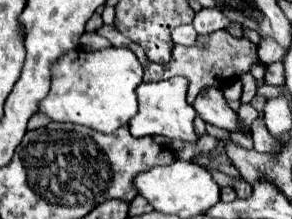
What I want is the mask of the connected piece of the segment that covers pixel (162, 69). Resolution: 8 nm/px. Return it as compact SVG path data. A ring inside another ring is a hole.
M102 26L102 28L98 28L98 34L100 34L100 36L106 36L106 38L112 42L112 46L128 46L130 50L134 50L134 54L138 56L140 64L144 66L144 82L168 80L168 78L174 78L174 76L184 76L184 78L188 78L188 82L190 82L190 86L188 86L188 102L190 102L190 104L194 102L196 94L198 94L200 90L204 90L206 86L224 86L226 80L236 78L240 72L248 72L250 66L252 66L254 62L258 62L256 44L252 44L252 42L246 40L246 38L234 38L234 36L228 34L226 30L218 30L218 32L212 32L212 34L205 36L206 48L204 48L204 46L198 46L198 44L194 44L194 46L190 46L190 48L176 44L176 46L174 46L174 52L172 52L172 60L170 60L168 64L148 62L148 58L146 58L146 54L142 52L142 48L140 48L136 42L124 38L124 34L120 34L120 32L116 30L116 26Z

